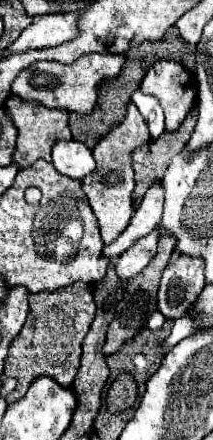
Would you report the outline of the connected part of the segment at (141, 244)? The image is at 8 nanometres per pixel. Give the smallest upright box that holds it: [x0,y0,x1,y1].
[116,227,160,281]

